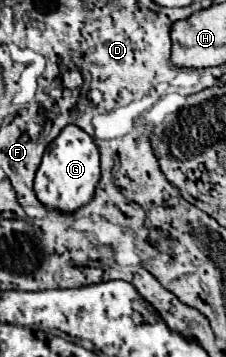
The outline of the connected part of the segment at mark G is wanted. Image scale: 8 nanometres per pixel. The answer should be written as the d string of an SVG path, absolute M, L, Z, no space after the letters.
M70 124L46 148L42 164L36 170L34 192L46 208L58 210L62 214L72 214L78 208L86 206L94 198L94 190L96 190L98 180L100 180L100 154L98 154L98 148L96 148L94 140L84 130Z

